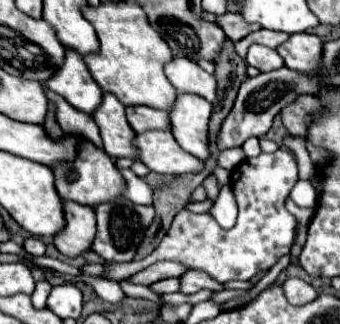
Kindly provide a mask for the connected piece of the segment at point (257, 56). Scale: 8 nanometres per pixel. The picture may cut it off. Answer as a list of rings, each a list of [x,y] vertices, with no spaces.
[[[252,45],[248,49],[246,63],[260,69],[260,71],[274,71],[274,69],[284,67],[284,61],[278,55],[278,51],[270,49],[270,47],[264,47],[264,45]]]

